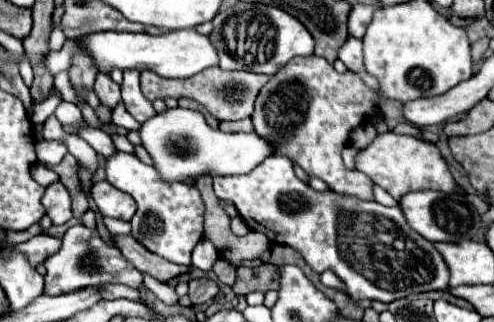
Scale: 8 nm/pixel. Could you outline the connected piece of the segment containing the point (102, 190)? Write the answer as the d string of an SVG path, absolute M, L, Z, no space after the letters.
M108 181L94 183L90 197L102 215L130 221L136 213L136 203L132 203L132 197L124 195L122 191L116 191L116 187L112 187Z

